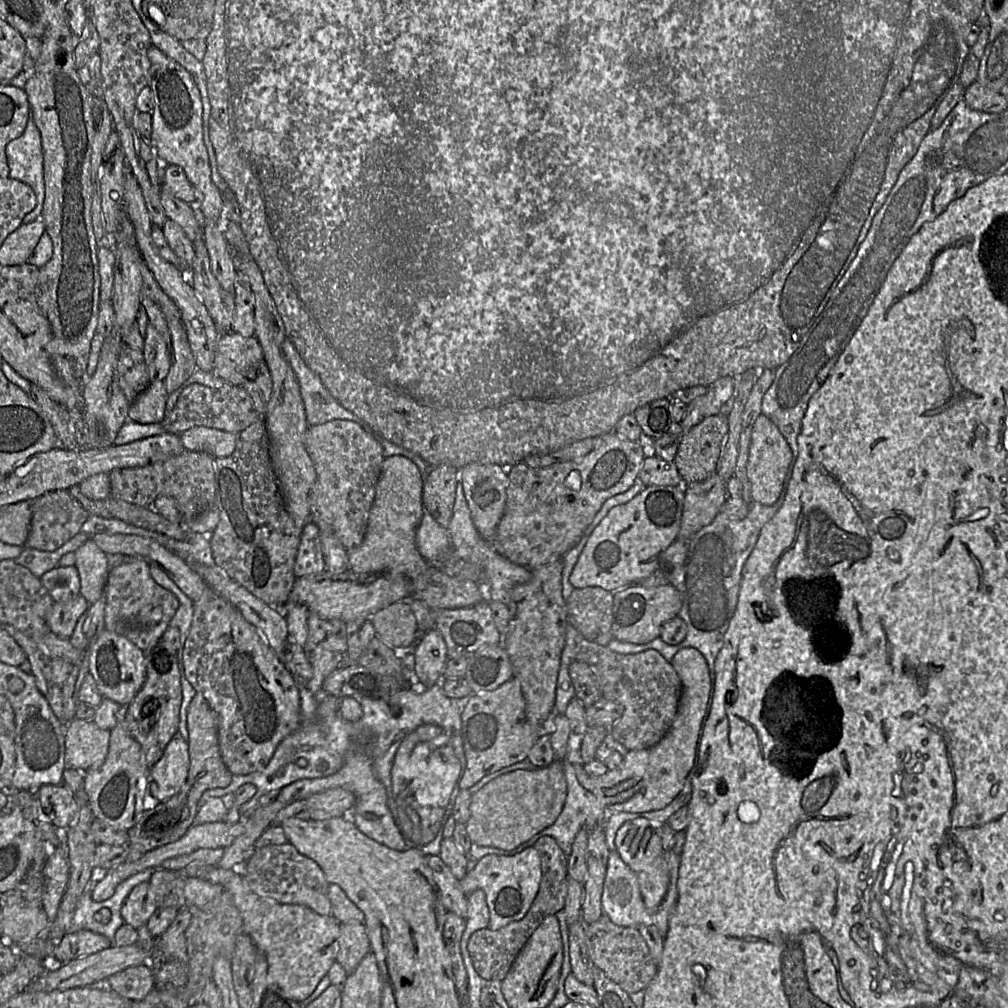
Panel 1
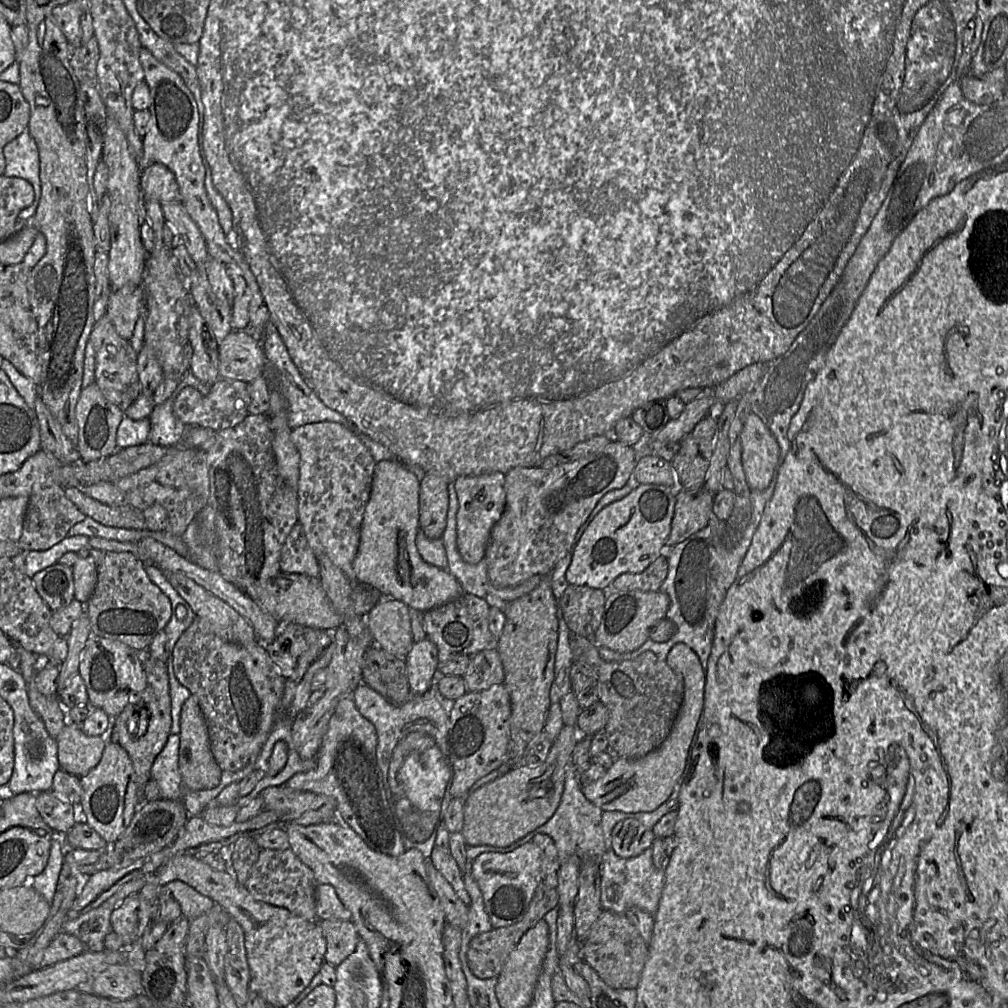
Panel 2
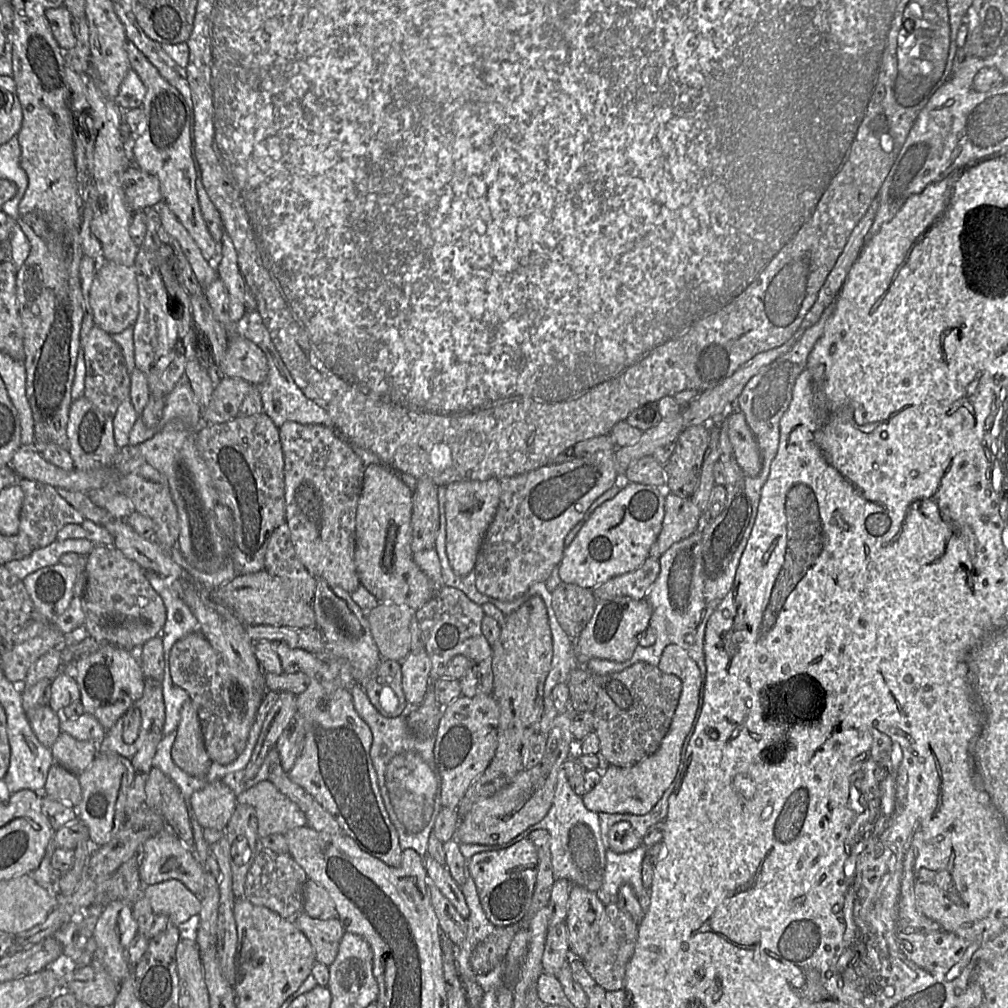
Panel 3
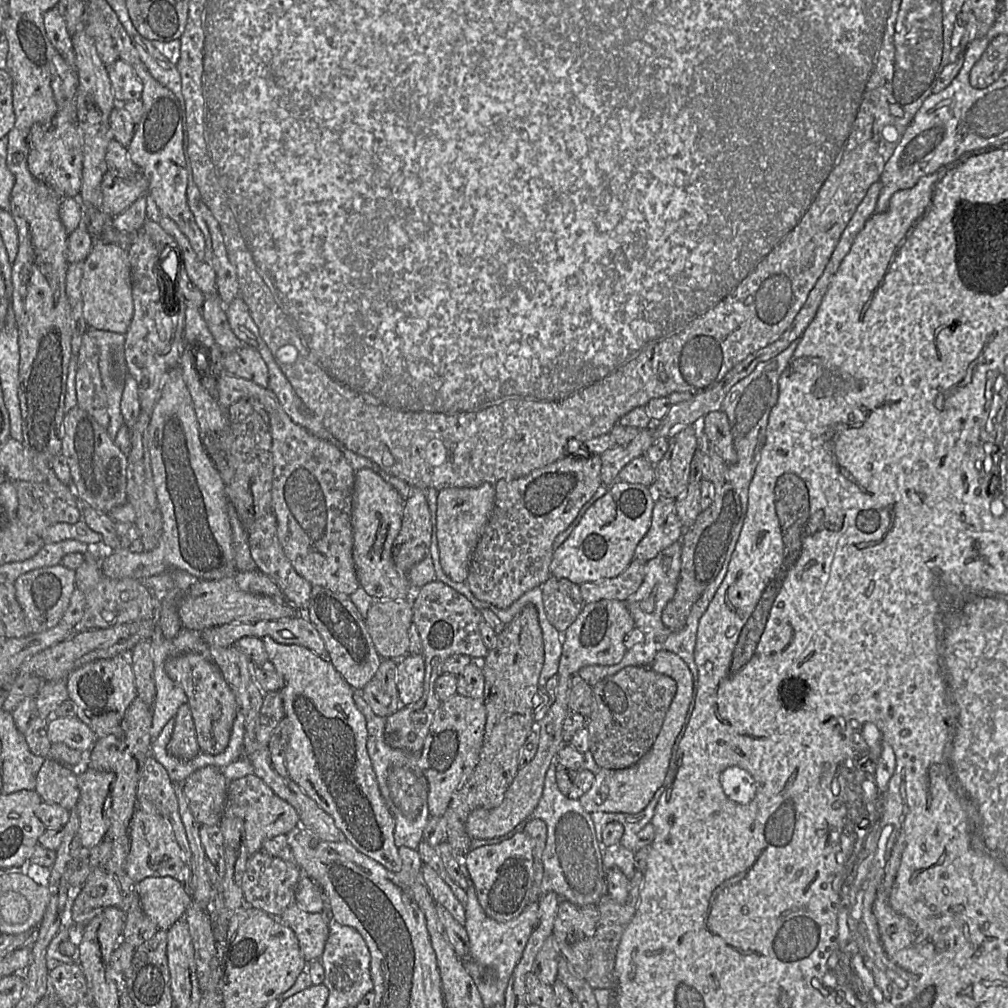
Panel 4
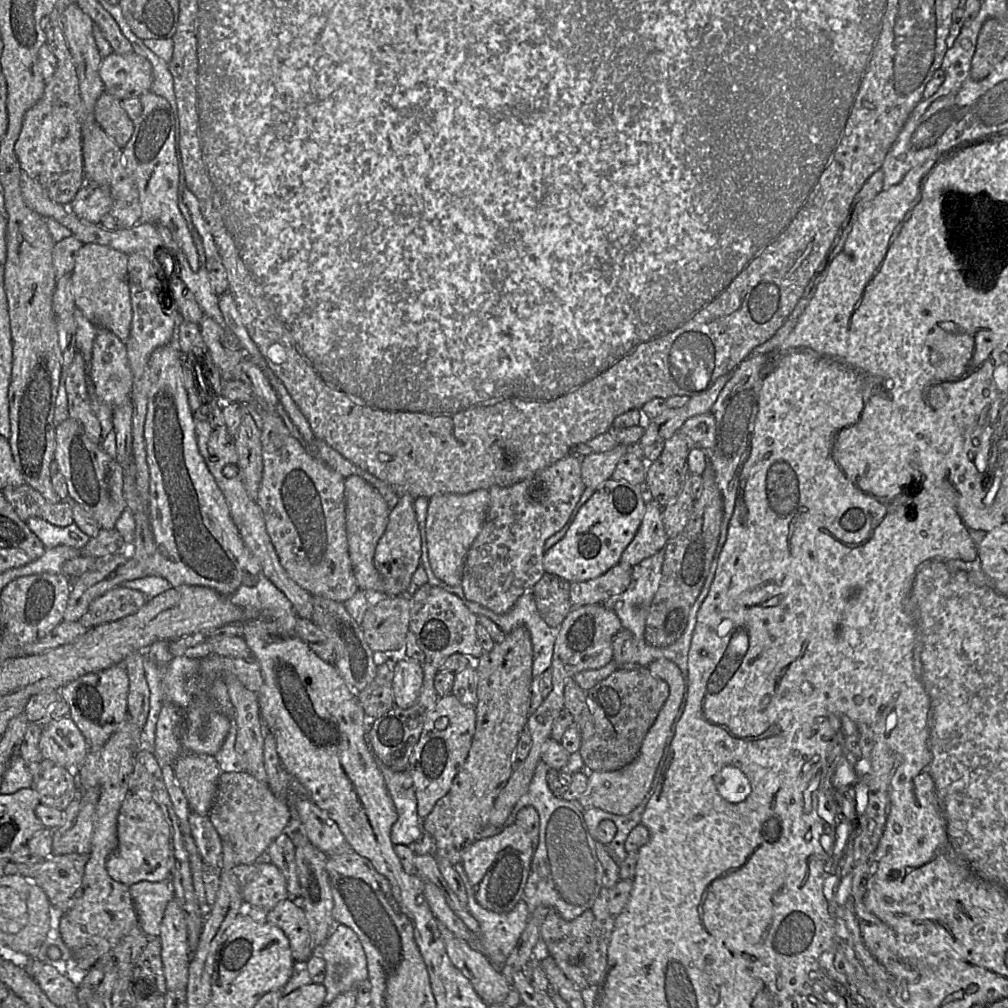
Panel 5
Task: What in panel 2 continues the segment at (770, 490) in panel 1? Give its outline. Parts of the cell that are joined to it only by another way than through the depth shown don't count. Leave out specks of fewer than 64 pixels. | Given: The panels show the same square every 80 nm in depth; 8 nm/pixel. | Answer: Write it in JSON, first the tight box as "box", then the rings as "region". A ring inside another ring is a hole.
{"box":[741,413,781,490],"region":[[[749,413],[741,432],[741,462],[750,490],[769,487],[781,462],[780,447],[769,428]]]}

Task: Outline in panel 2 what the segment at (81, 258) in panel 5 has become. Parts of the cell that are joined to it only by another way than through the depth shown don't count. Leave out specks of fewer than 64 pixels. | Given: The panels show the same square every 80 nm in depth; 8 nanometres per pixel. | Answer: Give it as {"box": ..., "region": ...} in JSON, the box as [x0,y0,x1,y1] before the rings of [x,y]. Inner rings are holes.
{"box":[106,286,143,339],"region":[[[143,286],[137,287],[127,295],[111,293],[106,315],[121,338],[131,339],[137,320],[143,315],[143,299]]]}

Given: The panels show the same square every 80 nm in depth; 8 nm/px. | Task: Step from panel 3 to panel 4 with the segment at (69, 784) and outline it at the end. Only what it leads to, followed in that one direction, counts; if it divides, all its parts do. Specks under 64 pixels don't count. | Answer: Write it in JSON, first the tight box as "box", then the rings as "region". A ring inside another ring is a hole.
{"box":[35,758,80,810],"region":[[[46,758],[37,774],[35,787],[42,801],[67,810],[76,808],[80,797],[77,770]]]}

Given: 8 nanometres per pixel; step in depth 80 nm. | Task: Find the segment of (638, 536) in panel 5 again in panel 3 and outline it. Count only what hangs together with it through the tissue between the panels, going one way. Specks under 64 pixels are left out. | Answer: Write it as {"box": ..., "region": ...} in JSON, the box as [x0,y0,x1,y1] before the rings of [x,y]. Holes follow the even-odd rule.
{"box":[649,494,702,558],"region":[[[667,494],[661,531],[651,546],[649,557],[659,558],[673,544],[687,538],[702,525],[702,512],[691,497]]]}

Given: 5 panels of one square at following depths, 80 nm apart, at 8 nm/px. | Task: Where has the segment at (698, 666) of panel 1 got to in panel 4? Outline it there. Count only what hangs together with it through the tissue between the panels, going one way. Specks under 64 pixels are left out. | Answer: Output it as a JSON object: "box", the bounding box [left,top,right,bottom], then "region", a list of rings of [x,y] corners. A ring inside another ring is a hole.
{"box":[578,650,695,813],"region":[[[668,650],[659,651],[650,668],[660,674],[669,676],[677,684],[676,694],[666,712],[661,730],[651,749],[634,765],[624,769],[600,769],[595,776],[592,787],[578,800],[588,812],[638,813],[653,799],[655,793],[663,786],[669,768],[675,743],[686,728],[694,707],[695,682],[690,668],[676,654]]]}

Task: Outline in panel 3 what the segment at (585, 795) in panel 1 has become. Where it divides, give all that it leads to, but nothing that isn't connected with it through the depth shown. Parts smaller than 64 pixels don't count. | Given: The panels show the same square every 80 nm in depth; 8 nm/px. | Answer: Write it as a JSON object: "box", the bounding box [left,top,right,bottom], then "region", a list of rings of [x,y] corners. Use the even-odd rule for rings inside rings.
{"box":[527,771,606,892],"region":[[[565,771],[558,773],[553,804],[547,815],[527,830],[546,829],[550,834],[550,850],[555,879],[567,879],[572,885],[598,892],[602,887],[606,866],[606,848],[601,838],[599,815],[586,808],[582,796],[574,792]]]}

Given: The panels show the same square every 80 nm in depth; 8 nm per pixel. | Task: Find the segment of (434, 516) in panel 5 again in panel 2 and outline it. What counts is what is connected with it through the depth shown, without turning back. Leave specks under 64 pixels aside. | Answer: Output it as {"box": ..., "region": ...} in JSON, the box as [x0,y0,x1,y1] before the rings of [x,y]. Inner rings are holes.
{"box":[451,472,506,564],"region":[[[501,472],[460,476],[451,482],[458,500],[457,548],[463,560],[469,564],[476,564],[484,558],[490,532],[504,511],[506,502],[504,483],[505,474]]]}

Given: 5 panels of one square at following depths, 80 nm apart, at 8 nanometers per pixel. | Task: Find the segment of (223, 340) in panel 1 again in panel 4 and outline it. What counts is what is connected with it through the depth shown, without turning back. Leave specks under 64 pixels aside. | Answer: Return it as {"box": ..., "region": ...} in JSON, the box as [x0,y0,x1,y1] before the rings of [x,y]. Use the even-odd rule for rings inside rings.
{"box":[223,345,268,389],"region":[[[245,345],[225,354],[223,367],[227,374],[250,380],[265,389],[268,387],[268,367],[261,354],[254,347]]]}

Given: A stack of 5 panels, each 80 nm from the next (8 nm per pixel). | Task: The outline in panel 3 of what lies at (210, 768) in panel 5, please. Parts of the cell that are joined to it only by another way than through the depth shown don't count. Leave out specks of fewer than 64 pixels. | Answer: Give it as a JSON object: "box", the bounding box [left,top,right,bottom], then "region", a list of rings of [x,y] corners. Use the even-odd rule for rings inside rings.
{"box":[189,780,238,830],"region":[[[222,780],[195,791],[189,804],[198,823],[215,830],[224,830],[238,805],[236,795]]]}

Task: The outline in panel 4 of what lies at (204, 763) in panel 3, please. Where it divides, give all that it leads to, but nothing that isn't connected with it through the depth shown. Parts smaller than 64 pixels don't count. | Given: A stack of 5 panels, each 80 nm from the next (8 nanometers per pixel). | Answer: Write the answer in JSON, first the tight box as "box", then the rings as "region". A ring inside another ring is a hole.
{"box":[167,702,201,761],"region":[[[188,702],[183,704],[177,711],[174,731],[167,746],[167,752],[183,761],[192,760],[201,752]]]}

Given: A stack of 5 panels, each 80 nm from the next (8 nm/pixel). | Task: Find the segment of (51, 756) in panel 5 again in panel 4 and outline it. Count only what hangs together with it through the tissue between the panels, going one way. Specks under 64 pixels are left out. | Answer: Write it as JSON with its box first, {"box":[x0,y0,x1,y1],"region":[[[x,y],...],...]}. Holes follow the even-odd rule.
{"box":[47,717,97,753],"region":[[[77,717],[50,718],[47,735],[52,744],[63,743],[83,753],[97,741],[95,733]]]}

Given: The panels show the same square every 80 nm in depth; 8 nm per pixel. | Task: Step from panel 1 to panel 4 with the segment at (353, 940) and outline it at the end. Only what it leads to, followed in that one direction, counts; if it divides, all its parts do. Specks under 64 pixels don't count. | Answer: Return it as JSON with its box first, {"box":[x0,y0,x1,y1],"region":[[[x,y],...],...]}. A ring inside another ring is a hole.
{"box":[278,902,330,963],"region":[[[295,902],[281,914],[278,920],[294,931],[307,963],[321,959],[330,935],[329,916],[324,913],[305,912]]]}

